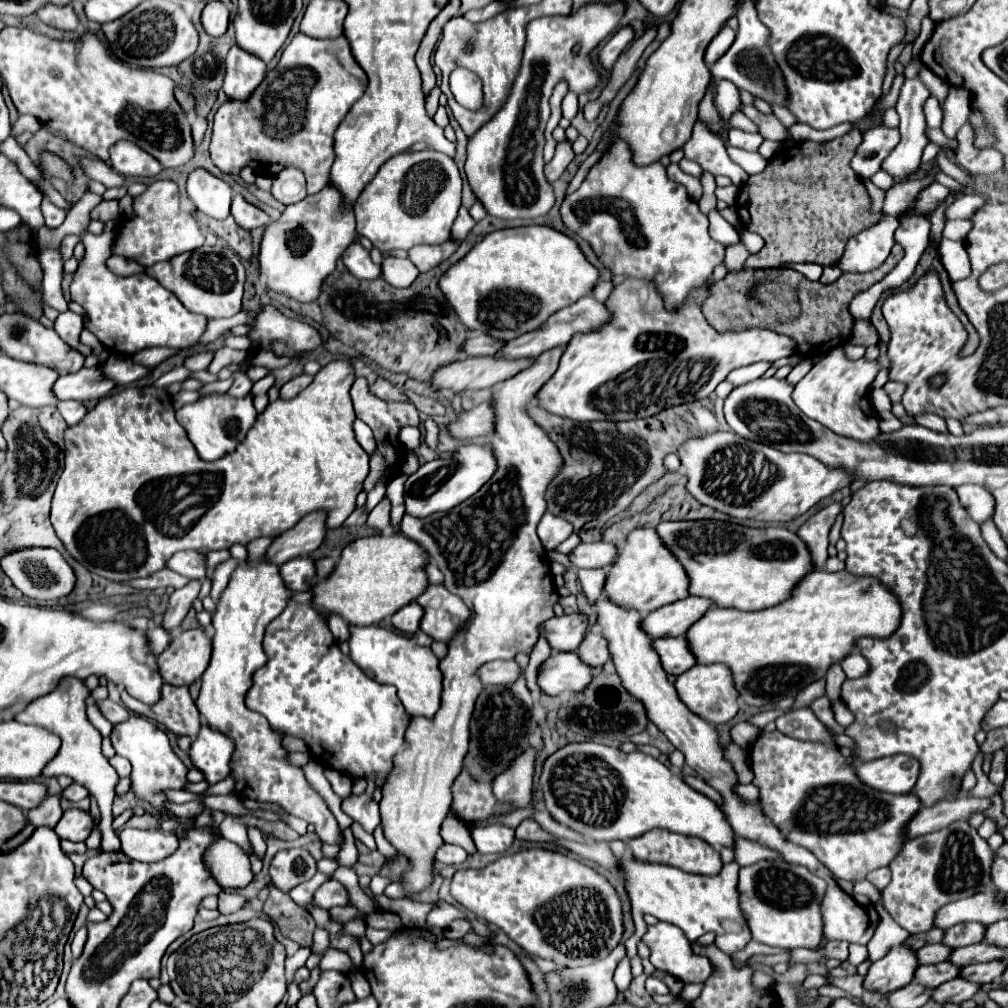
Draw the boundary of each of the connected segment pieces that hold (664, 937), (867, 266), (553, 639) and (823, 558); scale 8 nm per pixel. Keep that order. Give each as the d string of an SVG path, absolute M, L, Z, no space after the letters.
M657 922L655 926L647 926L641 940L651 950L651 964L683 983L703 983L711 974L711 962L705 956L695 954L687 936L683 936L683 930L673 924Z
M883 214L877 224L849 240L837 266L843 272L869 272L879 268L891 252L895 228L899 228L899 216Z
M569 614L569 616L553 616L539 624L539 634L549 642L555 652L571 652L575 650L587 630L587 616Z
M835 502L817 514L813 514L795 534L807 544L807 550L811 552L811 564L813 570L823 570L827 562L827 534L831 524L835 522L835 516L841 512L841 504Z

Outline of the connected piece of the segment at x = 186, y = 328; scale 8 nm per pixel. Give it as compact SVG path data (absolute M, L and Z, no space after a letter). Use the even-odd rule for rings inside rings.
M119 218L109 220L105 224L105 232L99 236L89 232L81 236L81 242L85 244L85 258L75 272L71 300L87 310L87 330L91 330L107 350L127 356L149 346L185 348L195 344L207 328L207 318L203 318L203 314L189 312L175 294L165 290L155 278L147 274L125 278L107 270L105 260L111 256L111 242L117 222Z

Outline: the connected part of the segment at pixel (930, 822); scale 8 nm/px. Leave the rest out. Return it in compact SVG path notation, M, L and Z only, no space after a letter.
M959 798L943 800L931 808L921 808L905 826L905 838L923 836L939 828L949 826L955 820L967 820L971 812L983 812L989 806L989 798Z

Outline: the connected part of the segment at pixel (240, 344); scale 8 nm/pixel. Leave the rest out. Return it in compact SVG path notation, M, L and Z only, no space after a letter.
M227 336L223 340L225 346L229 348L237 348L237 350L247 350L249 348L249 338L247 336Z

